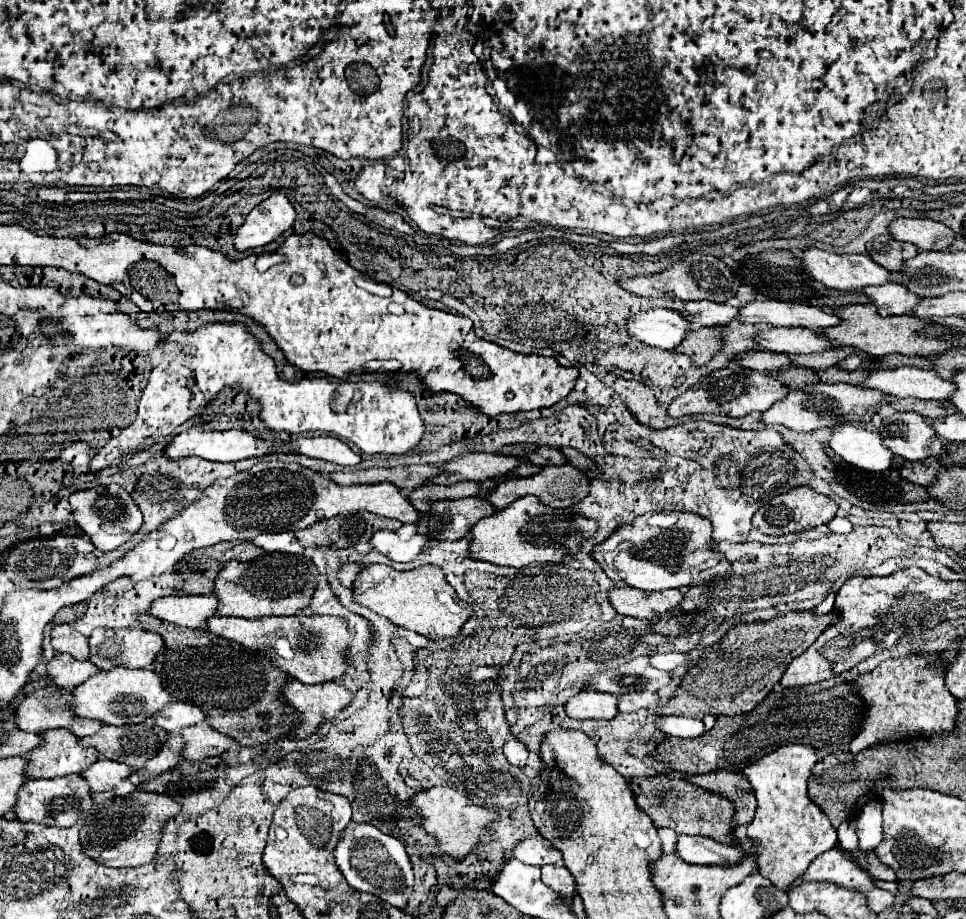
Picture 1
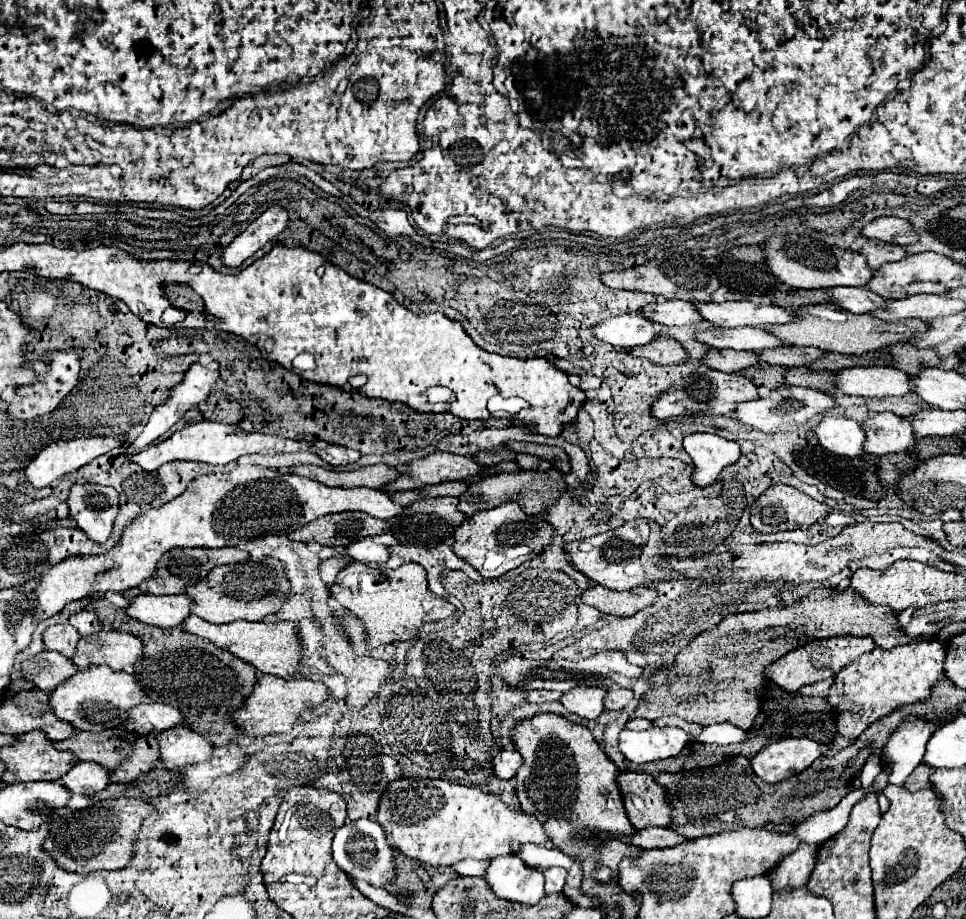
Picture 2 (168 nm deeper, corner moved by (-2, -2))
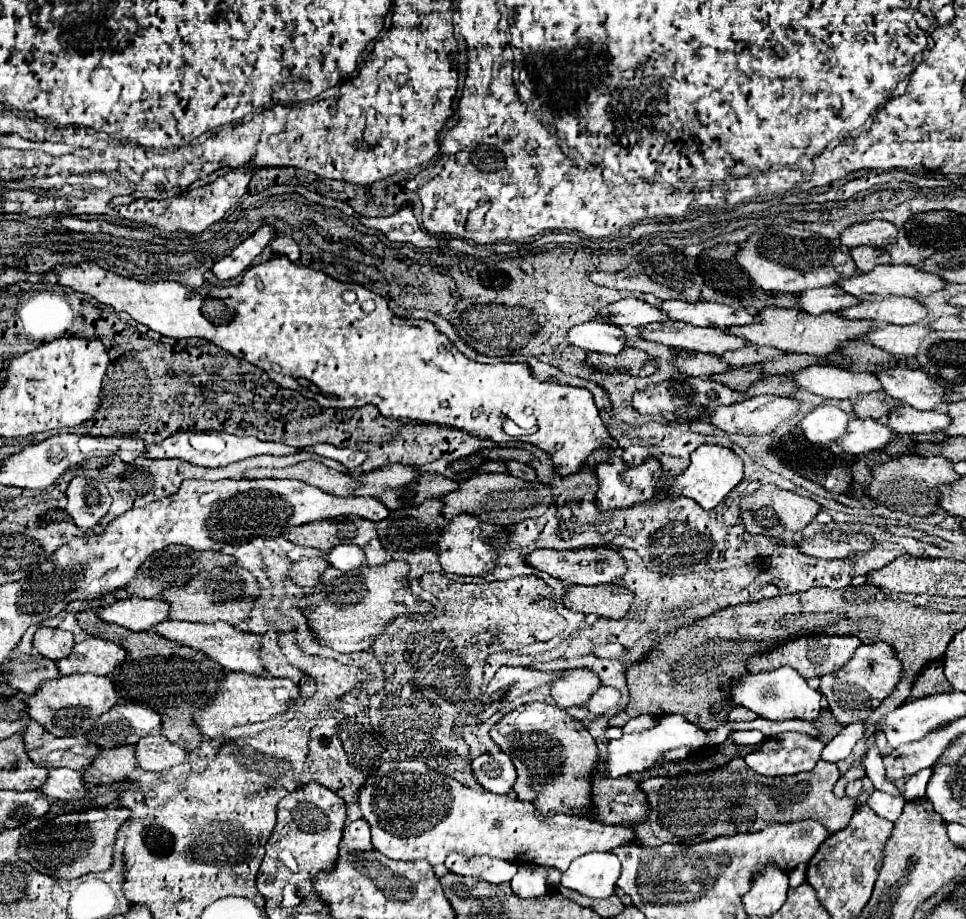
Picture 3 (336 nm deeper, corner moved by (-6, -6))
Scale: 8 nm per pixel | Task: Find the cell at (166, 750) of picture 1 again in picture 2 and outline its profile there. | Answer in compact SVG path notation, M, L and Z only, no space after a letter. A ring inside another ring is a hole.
M139 739L133 747L133 755L125 759L117 771L111 773L113 783L133 783L139 775L149 773L159 765L159 745L151 743L151 739Z

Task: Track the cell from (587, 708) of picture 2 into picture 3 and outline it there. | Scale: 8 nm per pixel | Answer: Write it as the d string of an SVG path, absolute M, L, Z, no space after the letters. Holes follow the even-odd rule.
M575 667L551 683L551 697L561 709L583 707L599 685L601 681L595 671L587 667Z

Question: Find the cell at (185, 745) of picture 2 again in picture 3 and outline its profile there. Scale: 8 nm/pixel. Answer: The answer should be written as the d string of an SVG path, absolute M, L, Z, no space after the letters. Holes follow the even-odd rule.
M155 733L135 743L135 757L137 757L137 767L159 773L163 769L183 763L187 759L187 751L181 749L179 745L173 745L163 735Z

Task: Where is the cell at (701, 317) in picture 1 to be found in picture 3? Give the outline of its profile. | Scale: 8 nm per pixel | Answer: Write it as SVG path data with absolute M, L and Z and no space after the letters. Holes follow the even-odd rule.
M635 297L619 299L607 305L599 311L599 317L617 327L645 327L649 323L663 323L669 319L657 305L649 305Z

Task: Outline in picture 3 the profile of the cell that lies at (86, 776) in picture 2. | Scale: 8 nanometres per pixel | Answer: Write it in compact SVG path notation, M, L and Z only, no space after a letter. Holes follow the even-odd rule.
M53 769L47 775L43 787L37 789L45 799L61 799L61 801L77 801L85 797L87 787L83 785L83 777L79 771L71 769Z

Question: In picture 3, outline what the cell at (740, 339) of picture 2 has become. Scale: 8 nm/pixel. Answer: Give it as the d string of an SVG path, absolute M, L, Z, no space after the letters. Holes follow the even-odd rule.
M665 321L665 323L651 323L639 329L639 337L655 343L663 343L671 349L685 349L685 351L701 351L711 355L723 355L725 351L733 351L739 347L749 345L745 339L723 333L715 327L695 327L681 321Z

